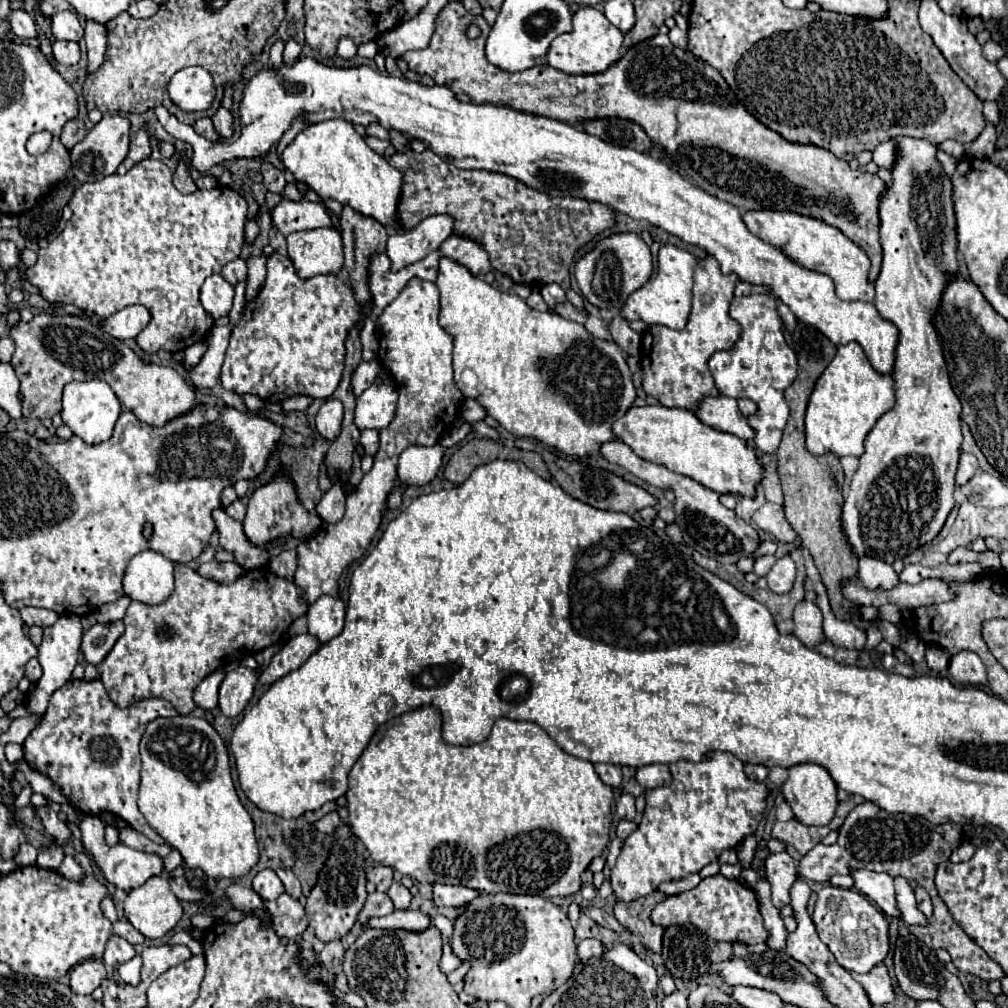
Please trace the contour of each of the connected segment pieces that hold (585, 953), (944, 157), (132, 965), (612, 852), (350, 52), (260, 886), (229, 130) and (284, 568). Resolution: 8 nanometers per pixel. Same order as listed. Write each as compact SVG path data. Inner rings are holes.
M585 939L577 945L577 953L579 957L585 961L589 957L595 957L595 955L603 955L603 945L601 941L595 941L595 939Z
M937 147L937 161L939 161L939 165L941 165L941 169L951 177L953 173L955 173L955 167L957 167L957 159L955 157L951 157L951 155L947 155L943 149L939 149Z
M135 955L131 961L123 963L119 967L119 977L129 983L129 985L139 985L141 983L141 975L139 975L139 969L141 969L141 957Z
M615 837L613 841L611 841L611 845L609 845L609 853L606 859L606 864L609 868L613 868L617 861L617 857L621 853L621 848L623 847L623 839L619 839L619 837Z
M341 39L339 41L339 49L337 49L337 55L341 59L353 59L357 55L357 45L351 41L351 39Z
M263 869L253 877L253 891L261 897L261 899L275 899L279 897L285 889L281 879L275 875L275 871L271 869Z
M221 107L217 111L217 115L213 117L213 125L215 125L221 139L229 139L233 135L233 113L229 109Z
M283 549L279 557L271 559L271 567L269 571L277 577L283 577L283 579L293 579L293 573L295 573L295 567L297 567L297 557L295 557L295 551L293 549Z

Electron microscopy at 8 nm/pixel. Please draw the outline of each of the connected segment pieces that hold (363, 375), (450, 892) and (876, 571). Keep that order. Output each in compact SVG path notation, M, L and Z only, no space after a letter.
M373 359L369 363L361 363L355 373L353 373L353 379L351 379L351 385L353 385L353 393L359 397L367 387L373 385L375 377L379 373L379 361Z
M433 885L433 901L437 907L463 907L469 905L479 893L469 887L455 887L455 885Z
M863 555L863 557L859 557L857 581L865 589L893 589L899 583L899 575L895 573L895 569L889 563Z

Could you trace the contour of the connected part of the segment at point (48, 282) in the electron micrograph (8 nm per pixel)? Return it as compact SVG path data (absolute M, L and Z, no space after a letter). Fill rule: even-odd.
M143 159L139 161L137 165L133 165L123 177L113 173L113 175L107 175L103 177L101 181L93 181L93 183L83 183L71 197L69 201L69 207L73 211L73 217L67 221L67 227L49 243L47 249L39 249L37 253L37 263L33 267L25 267L23 271L23 277L39 287L41 291L41 297L47 299L47 301L59 301L59 303L73 303L77 305L79 309L87 311L87 313L95 313L99 317L111 317L115 311L127 307L127 305L147 305L147 309L151 309L151 321L149 325L143 329L143 333L137 335L137 345L143 349L143 351L149 351L149 353L157 353L159 349L167 349L167 351L181 351L193 343L199 343L205 339L205 335L209 333L211 325L213 325L213 319L207 317L205 309L201 307L199 303L199 289L203 285L203 281L221 271L223 265L229 261L229 259L235 259L237 253L241 253L241 247L243 247L243 227L245 227L245 215L247 215L247 203L245 199L231 187L225 187L225 185L217 185L215 189L209 189L209 191L195 191L195 193L189 193L189 195L183 195L179 193L173 183L171 183L171 171L165 163L157 161L157 159Z

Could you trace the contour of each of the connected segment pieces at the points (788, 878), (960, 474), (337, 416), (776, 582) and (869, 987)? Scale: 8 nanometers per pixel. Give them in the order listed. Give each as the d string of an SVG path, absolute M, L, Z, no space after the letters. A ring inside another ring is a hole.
M781 851L781 853L771 853L765 859L765 867L767 867L767 881L771 883L773 889L773 905L781 909L783 905L789 903L789 889L797 879L795 877L797 865L787 851Z
M961 453L961 459L959 459L959 467L957 467L957 477L955 477L955 483L957 485L965 485L977 471L979 463L975 459L975 455L971 453Z
M327 399L317 417L315 417L315 425L317 425L317 433L321 437L325 437L327 441L333 441L339 435L341 429L341 419L343 419L343 405L337 399Z
M789 555L777 559L773 569L767 573L767 583L773 593L787 593L795 581L795 563Z
M877 965L871 973L865 973L865 975L853 973L853 979L865 989L865 993L873 1005L885 1005L895 999L893 983L891 983L891 977L889 977L889 971L885 965Z

